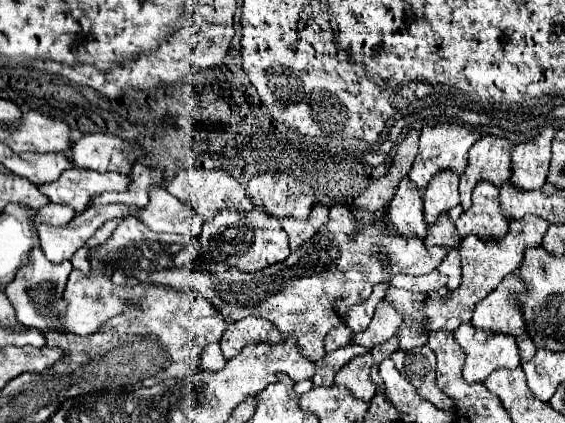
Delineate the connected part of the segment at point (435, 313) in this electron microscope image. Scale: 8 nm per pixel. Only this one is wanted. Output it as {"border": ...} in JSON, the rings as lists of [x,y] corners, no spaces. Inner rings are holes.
{"border":[[[527,215],[523,219],[513,219],[509,223],[509,233],[499,239],[499,241],[483,241],[475,235],[467,235],[461,239],[461,247],[459,247],[459,255],[461,255],[461,267],[463,267],[463,279],[461,279],[461,285],[455,289],[455,291],[449,291],[447,297],[441,297],[441,295],[429,295],[423,303],[421,303],[421,311],[425,313],[425,319],[421,323],[423,331],[425,333],[433,333],[433,331],[439,331],[439,329],[445,329],[445,331],[455,331],[461,323],[469,323],[471,321],[471,315],[473,315],[473,309],[475,305],[485,299],[499,283],[505,275],[513,273],[515,267],[519,267],[519,259],[523,255],[523,249],[525,247],[535,247],[535,245],[541,245],[541,239],[547,231],[549,223],[539,219],[539,217],[533,217],[533,215]]]}

